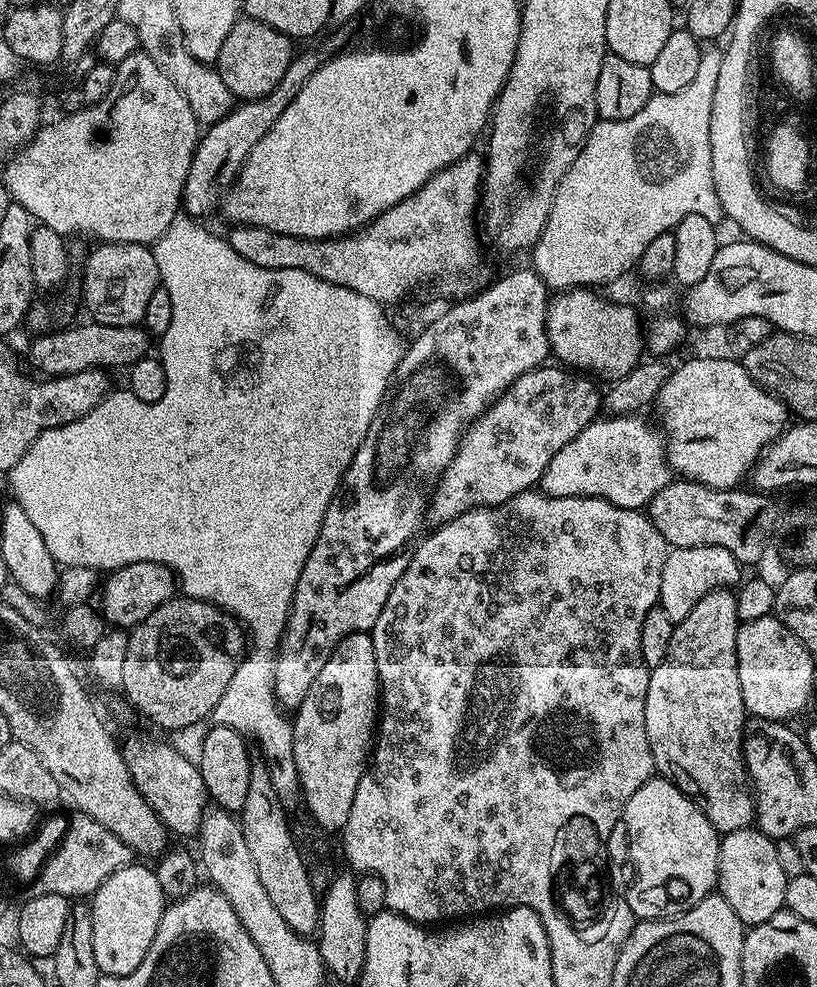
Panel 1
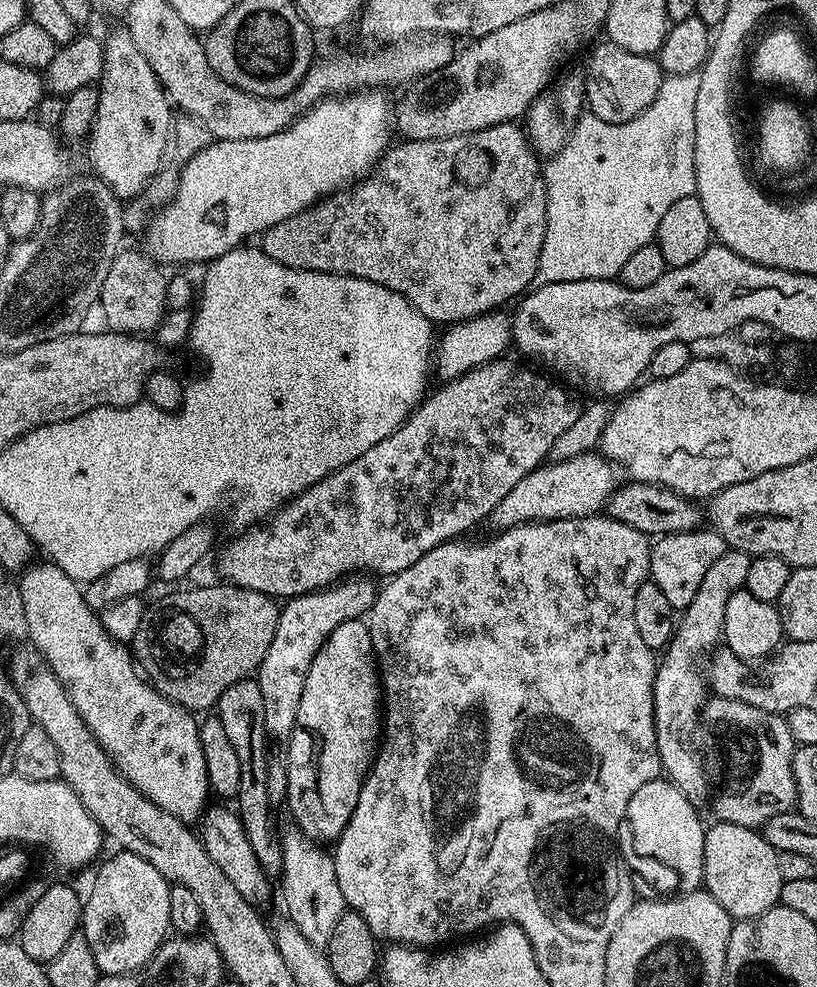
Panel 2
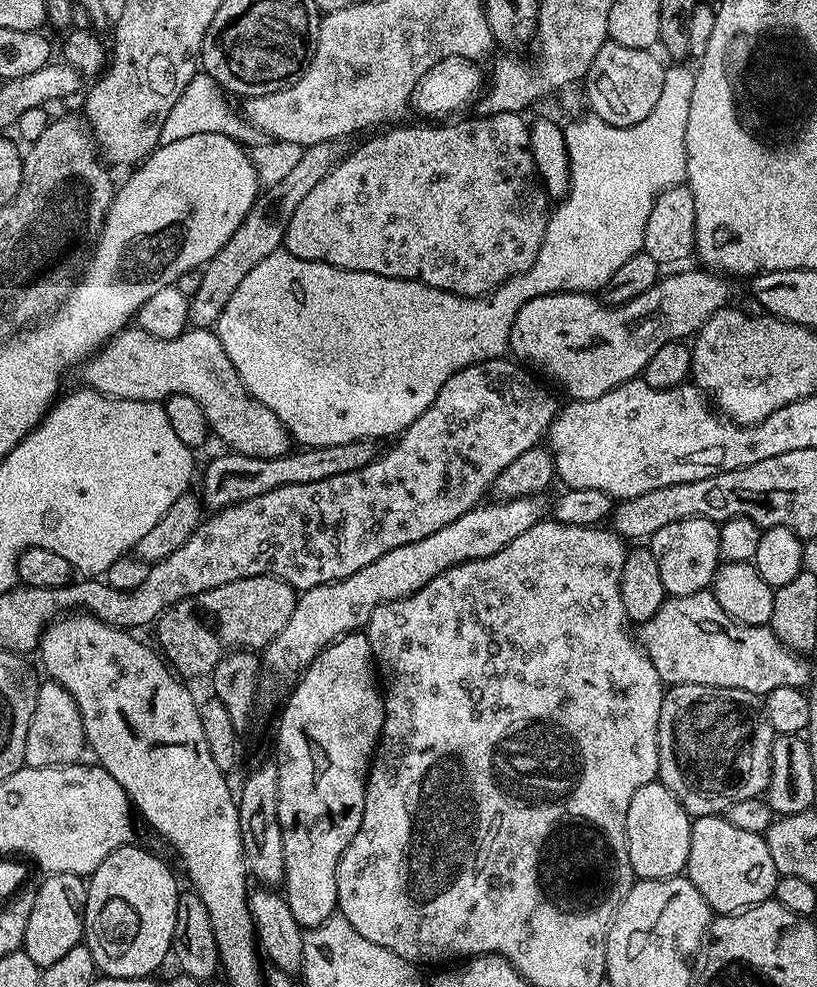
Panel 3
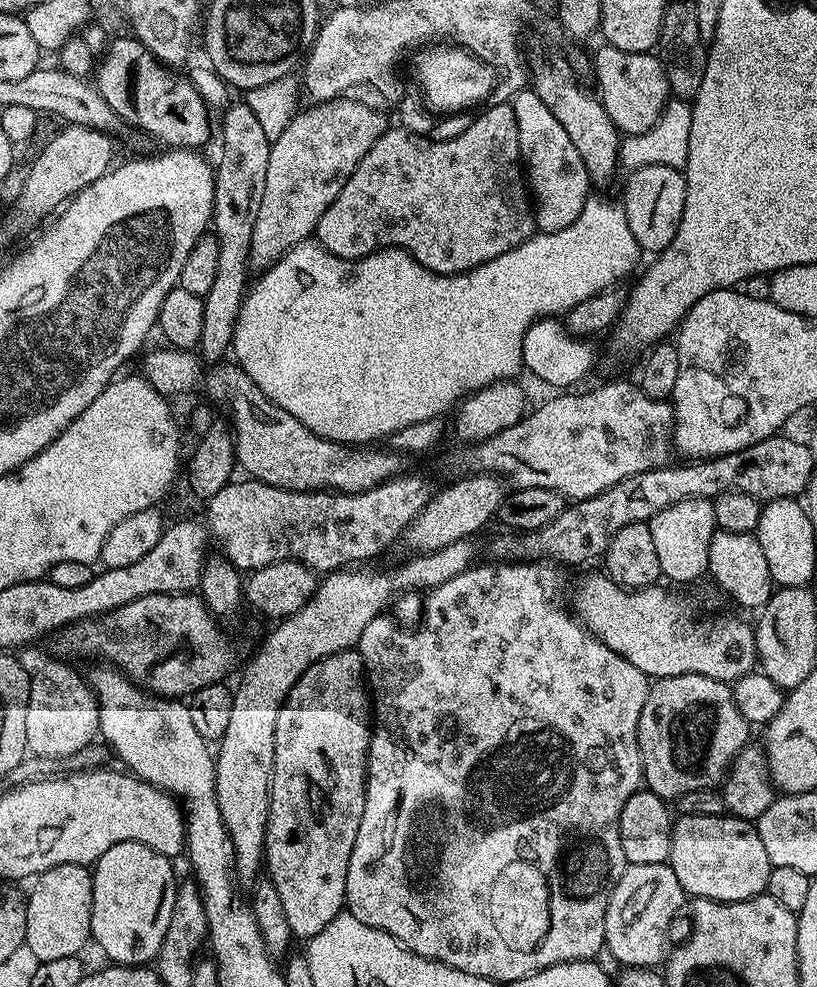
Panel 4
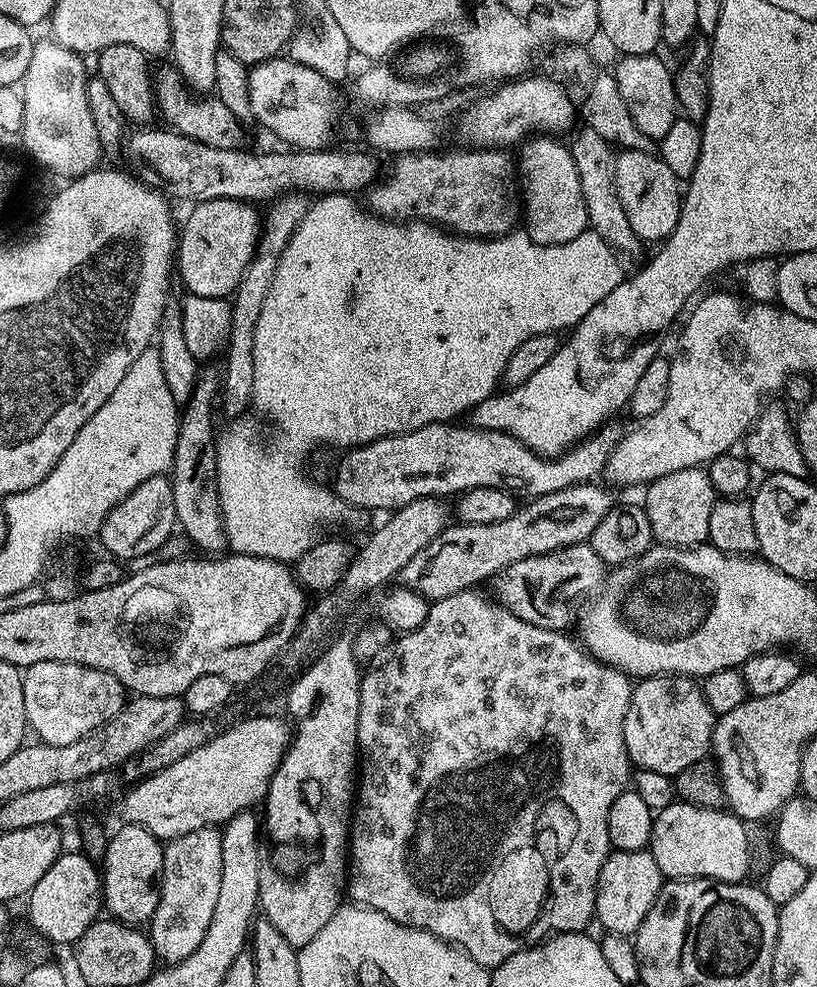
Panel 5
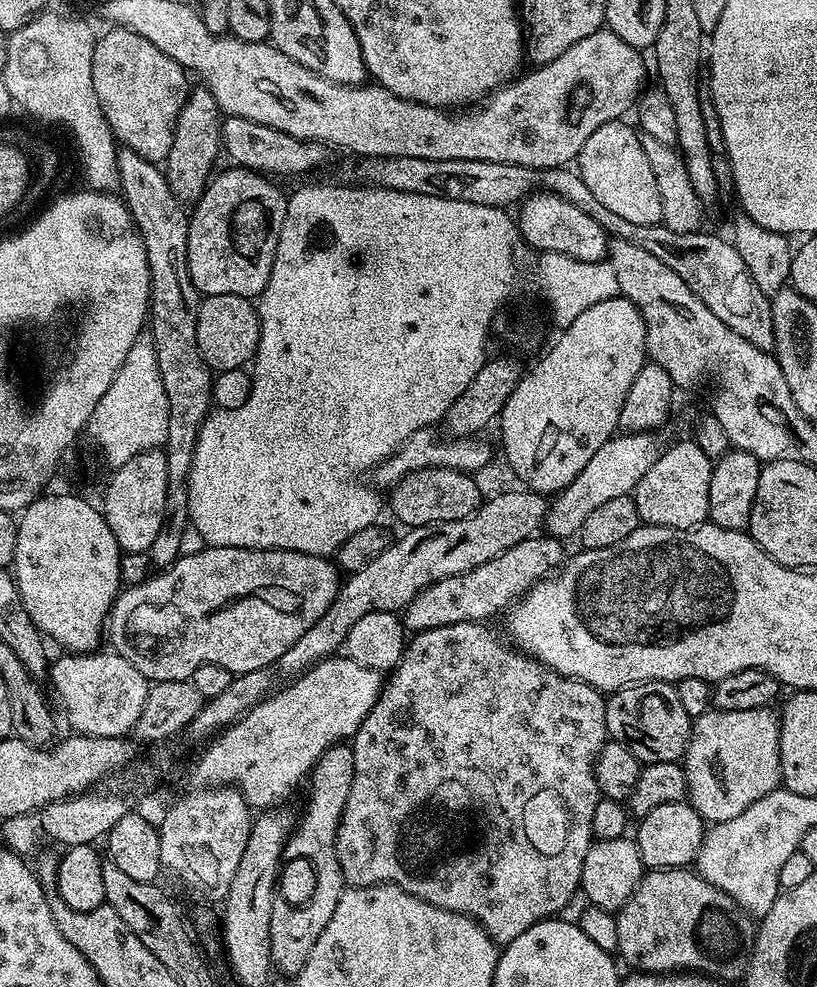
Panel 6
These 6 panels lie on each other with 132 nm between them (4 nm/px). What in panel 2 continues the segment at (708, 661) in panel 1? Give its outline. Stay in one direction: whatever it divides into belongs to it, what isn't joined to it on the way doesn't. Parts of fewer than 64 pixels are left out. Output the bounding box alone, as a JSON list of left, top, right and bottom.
[654,550,753,806]

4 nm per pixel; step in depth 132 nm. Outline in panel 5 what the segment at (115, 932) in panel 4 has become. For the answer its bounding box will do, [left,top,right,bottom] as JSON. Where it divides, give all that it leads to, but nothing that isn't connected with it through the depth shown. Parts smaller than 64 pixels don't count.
[102,823,164,926]

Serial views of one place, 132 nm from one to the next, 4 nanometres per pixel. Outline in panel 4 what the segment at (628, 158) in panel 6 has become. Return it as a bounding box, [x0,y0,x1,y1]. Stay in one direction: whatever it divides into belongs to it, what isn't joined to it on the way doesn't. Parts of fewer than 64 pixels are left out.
[622,164,686,254]

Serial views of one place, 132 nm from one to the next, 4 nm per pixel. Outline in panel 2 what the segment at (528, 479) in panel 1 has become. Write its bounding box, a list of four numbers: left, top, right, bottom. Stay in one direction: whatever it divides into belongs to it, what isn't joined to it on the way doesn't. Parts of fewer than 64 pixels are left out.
[220,359,582,598]

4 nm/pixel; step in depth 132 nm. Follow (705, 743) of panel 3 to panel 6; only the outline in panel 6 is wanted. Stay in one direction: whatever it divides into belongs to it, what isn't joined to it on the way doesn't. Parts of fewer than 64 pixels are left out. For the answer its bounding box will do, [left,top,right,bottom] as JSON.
[606,680,693,764]

